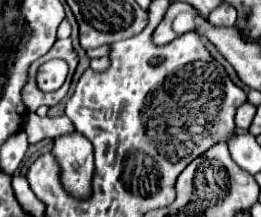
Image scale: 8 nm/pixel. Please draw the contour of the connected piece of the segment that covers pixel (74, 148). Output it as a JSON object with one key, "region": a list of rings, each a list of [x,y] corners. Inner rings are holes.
{"region":[[[74,131],[54,141],[52,155],[60,167],[62,187],[76,199],[88,199],[94,175],[92,143]]]}

